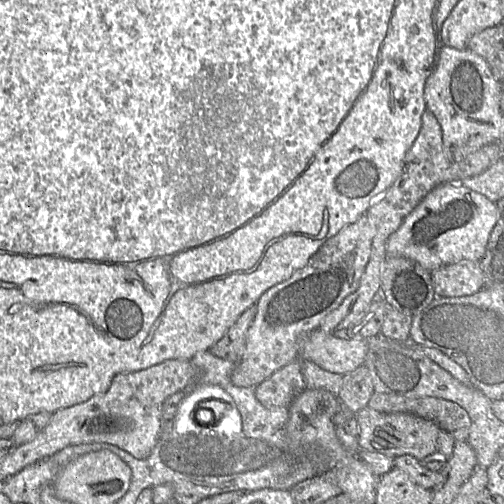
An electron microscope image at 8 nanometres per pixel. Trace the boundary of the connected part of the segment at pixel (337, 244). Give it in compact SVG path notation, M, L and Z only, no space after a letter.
M361 215L356 222L329 238L302 268L297 269L287 280L272 286L261 295L256 302L255 318L247 332L244 356L236 364L230 377L234 386L255 387L275 371L299 358L299 347L304 337L319 328L323 319L358 288L369 261L373 236L373 228L367 216Z

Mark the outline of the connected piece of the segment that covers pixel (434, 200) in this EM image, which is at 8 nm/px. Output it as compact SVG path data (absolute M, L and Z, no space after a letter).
M442 183L430 191L386 242L387 257L405 257L432 271L462 260L479 262L498 220L496 203L462 185Z

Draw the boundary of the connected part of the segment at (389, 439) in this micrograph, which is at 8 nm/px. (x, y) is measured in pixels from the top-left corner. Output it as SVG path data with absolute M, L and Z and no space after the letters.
M366 406L355 413L359 426L357 441L361 450L391 457L411 455L426 468L441 471L452 456L455 439L431 420L410 413L383 413Z

